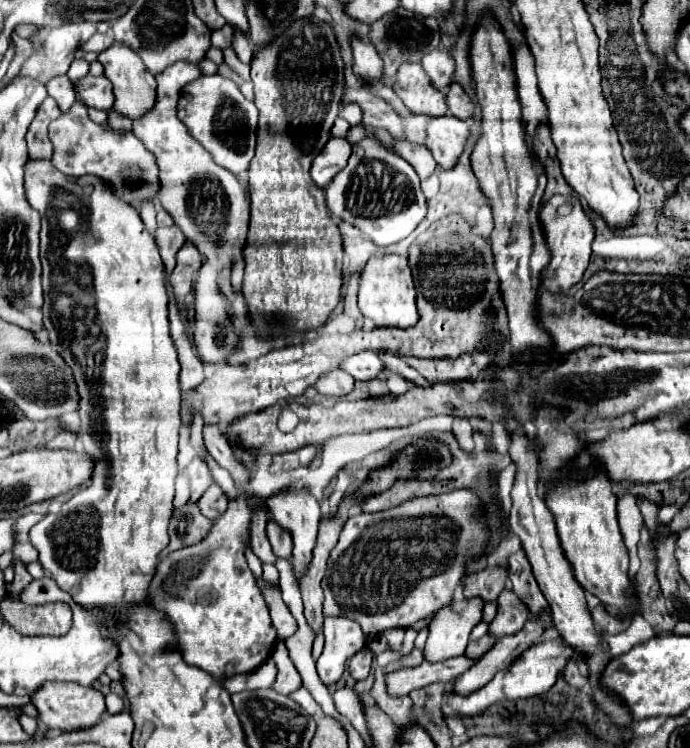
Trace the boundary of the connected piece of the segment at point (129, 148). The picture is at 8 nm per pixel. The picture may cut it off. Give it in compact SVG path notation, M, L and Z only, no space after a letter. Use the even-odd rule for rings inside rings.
M78 102L70 108L68 114L62 114L50 124L50 140L54 144L52 162L60 172L68 176L100 176L112 182L116 194L132 206L138 206L142 198L154 198L158 192L158 168L154 156L144 148L144 144L134 138L132 132L120 134L110 126L94 124L86 114L86 106Z

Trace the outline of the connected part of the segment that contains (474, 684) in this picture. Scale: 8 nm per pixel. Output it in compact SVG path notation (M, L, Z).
M540 612L536 618L528 620L518 634L500 638L490 652L486 652L468 672L464 672L462 676L456 678L452 690L456 694L472 694L474 690L482 688L486 682L490 682L490 678L494 678L494 674L498 670L510 666L510 662L514 662L514 658L518 658L518 654L522 654L532 644L538 644L540 642L538 638L550 626L552 626L550 614Z

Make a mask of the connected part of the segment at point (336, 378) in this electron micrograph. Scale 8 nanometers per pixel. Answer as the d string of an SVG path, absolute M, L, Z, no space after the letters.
M340 368L340 370L334 370L334 372L326 374L326 376L322 376L314 388L316 388L318 392L322 392L322 394L342 396L342 394L352 392L354 384L356 384L356 380Z

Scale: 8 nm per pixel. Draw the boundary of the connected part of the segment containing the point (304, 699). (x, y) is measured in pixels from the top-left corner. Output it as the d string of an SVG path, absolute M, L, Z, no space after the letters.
M302 686L302 688L298 688L294 694L290 694L294 700L298 700L312 716L318 716L318 718L324 718L326 714L322 712L322 708L320 708L320 704L312 698L312 694Z

